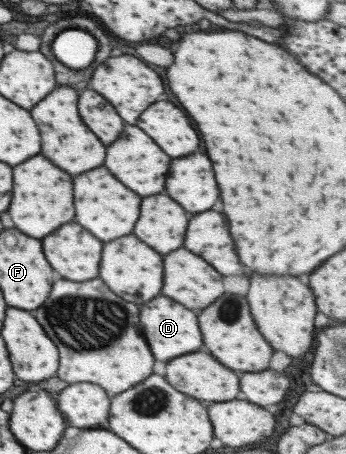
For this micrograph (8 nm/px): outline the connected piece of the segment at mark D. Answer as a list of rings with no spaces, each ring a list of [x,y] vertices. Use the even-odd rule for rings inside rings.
[[[157,296],[157,298],[145,302],[139,308],[139,324],[143,328],[145,340],[147,340],[149,350],[151,350],[155,360],[167,362],[167,360],[171,360],[175,356],[195,352],[201,346],[201,334],[199,334],[199,328],[197,328],[197,316],[191,310],[183,308],[181,304],[165,298],[165,296]]]

